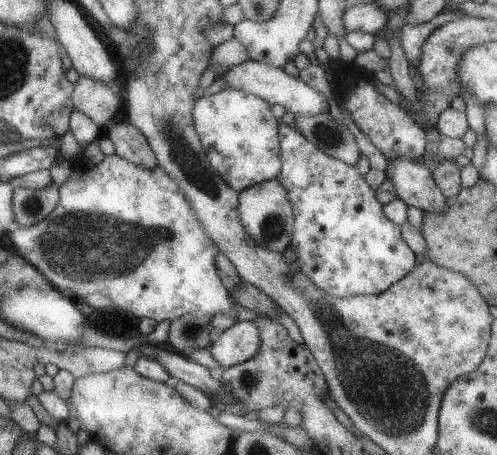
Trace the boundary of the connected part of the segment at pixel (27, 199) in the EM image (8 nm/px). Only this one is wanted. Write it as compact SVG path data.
M54 183L45 189L15 190L17 220L25 227L33 227L45 221L60 206L61 186Z

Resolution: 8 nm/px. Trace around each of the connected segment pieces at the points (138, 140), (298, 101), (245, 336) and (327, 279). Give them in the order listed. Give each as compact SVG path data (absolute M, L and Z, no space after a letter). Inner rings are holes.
M105 122L102 126L114 143L115 153L138 166L151 169L158 165L147 138L130 122Z
M252 59L234 65L222 76L216 76L216 80L222 78L228 89L244 91L246 94L253 94L263 98L267 103L281 104L286 111L295 115L317 115L326 113L329 110L327 98L300 78L288 75L284 69L273 67Z
M238 321L228 330L221 332L218 340L211 344L211 355L219 366L231 366L246 362L260 348L258 327L252 321Z
M280 120L279 124L279 139L280 139L280 150L281 157L283 160L281 166L281 173L279 179L282 185L285 186L293 209L295 212L295 223L293 226L293 235L291 238L291 244L294 245L297 252L297 259L302 266L300 270L308 275L308 278L316 286L319 286L326 293L333 297L349 297L358 295L377 295L382 294L385 290L388 290L395 282L398 282L401 278L404 278L418 263L416 256L401 233L401 226L398 226L395 222L388 220L383 211L383 204L376 199L376 191L370 188L370 185L366 182L364 176L360 175L355 165L346 164L343 160L331 157L328 153L325 153L320 147L314 146L308 137L305 137L296 127L291 127L286 123L282 123Z

